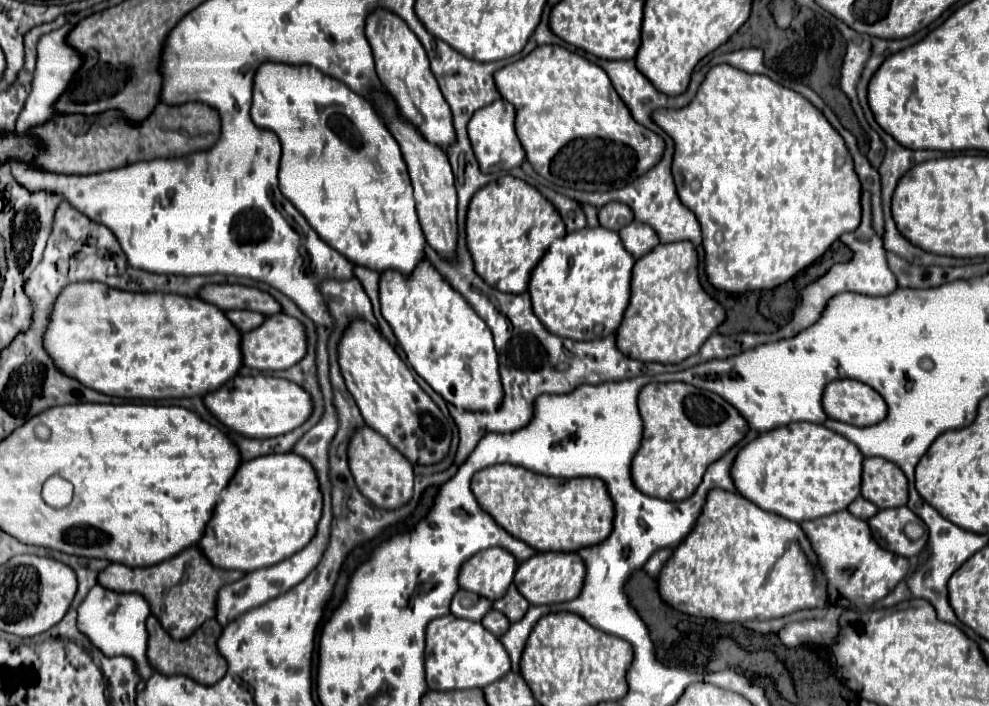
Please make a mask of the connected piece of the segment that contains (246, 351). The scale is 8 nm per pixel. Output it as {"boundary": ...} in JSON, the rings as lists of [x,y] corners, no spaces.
{"boundary":[[[274,314],[264,320],[262,326],[256,330],[250,330],[242,336],[242,354],[244,354],[244,364],[256,370],[286,370],[298,364],[308,350],[308,340],[306,340],[306,328],[300,320],[286,316],[286,314]]]}

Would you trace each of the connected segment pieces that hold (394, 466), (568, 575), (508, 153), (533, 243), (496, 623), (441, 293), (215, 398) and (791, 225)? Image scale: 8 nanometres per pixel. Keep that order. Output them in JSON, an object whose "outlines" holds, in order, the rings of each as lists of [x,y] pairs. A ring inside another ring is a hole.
{"outlines":[[[[364,426],[352,434],[350,448],[348,448],[348,462],[350,462],[350,472],[356,480],[356,486],[376,508],[396,510],[412,500],[412,494],[414,494],[412,464],[396,448],[392,448],[382,436],[376,436],[372,428]]],[[[538,552],[524,560],[514,576],[514,584],[530,604],[560,604],[578,598],[586,578],[586,566],[576,552]]],[[[498,98],[492,104],[476,110],[472,114],[472,118],[468,122],[468,136],[470,136],[474,154],[476,154],[478,164],[484,174],[510,170],[514,166],[520,166],[526,160],[526,152],[520,144],[520,138],[518,138],[514,126],[516,126],[516,108],[510,102],[506,102],[504,98]]],[[[502,176],[474,194],[468,206],[466,240],[476,272],[496,290],[522,294],[546,248],[566,236],[560,212],[534,186],[514,176]]],[[[490,610],[490,612],[482,618],[482,626],[500,638],[500,636],[504,636],[504,632],[508,632],[510,622],[508,622],[508,618],[506,618],[502,612]]],[[[428,260],[414,270],[414,274],[404,276],[400,272],[384,272],[380,278],[380,304],[382,316],[390,324],[398,344],[402,346],[408,364],[424,378],[434,392],[438,392],[448,404],[470,410],[470,412],[496,412],[500,400],[504,398],[504,388],[500,384],[498,372],[498,352],[494,348],[492,334],[486,322],[466,304],[466,300],[450,288],[448,282],[430,266]]],[[[236,376],[216,392],[210,392],[204,398],[204,404],[224,426],[248,438],[274,438],[288,434],[302,426],[314,410],[312,396],[304,388],[296,382],[274,376]]],[[[720,64],[720,66],[714,66],[706,74],[696,98],[688,106],[684,106],[680,110],[658,108],[652,114],[652,120],[668,136],[674,138],[674,144],[676,144],[674,162],[672,162],[674,182],[676,182],[680,200],[696,214],[696,218],[702,226],[702,238],[704,238],[702,246],[706,250],[706,274],[708,274],[708,280],[712,282],[712,286],[726,290],[730,294],[776,288],[776,286],[792,280],[798,274],[798,268],[802,272],[806,266],[810,266],[814,260],[818,260],[844,232],[854,232],[860,226],[860,216],[862,216],[860,178],[856,176],[852,156],[844,144],[844,138],[836,132],[836,128],[826,120],[826,116],[810,100],[806,100],[802,94],[794,92],[792,88],[782,86],[780,82],[776,82],[764,74],[748,74],[748,72],[742,72],[730,64]]]]}

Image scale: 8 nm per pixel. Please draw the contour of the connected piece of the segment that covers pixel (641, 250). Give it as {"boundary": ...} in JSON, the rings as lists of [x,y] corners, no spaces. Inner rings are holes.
{"boundary":[[[628,224],[618,234],[624,242],[624,248],[632,252],[632,256],[636,258],[642,258],[648,250],[660,244],[660,238],[656,236],[656,232],[652,232],[652,228],[648,228],[646,224]]]}

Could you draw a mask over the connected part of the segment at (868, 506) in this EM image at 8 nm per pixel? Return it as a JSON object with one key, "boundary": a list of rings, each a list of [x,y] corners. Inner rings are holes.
{"boundary":[[[858,496],[858,500],[854,500],[854,502],[848,506],[848,512],[856,514],[858,518],[870,520],[870,518],[878,512],[878,508],[876,508],[872,502],[868,502],[868,500],[864,500],[862,496]]]}

